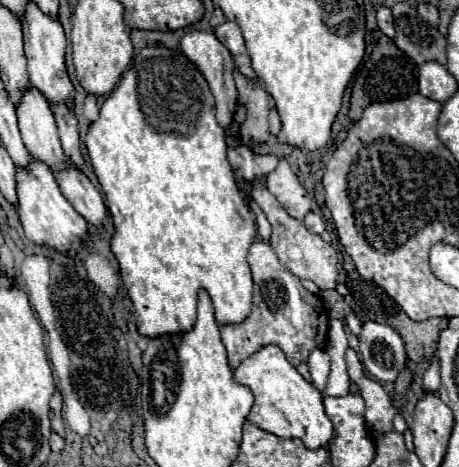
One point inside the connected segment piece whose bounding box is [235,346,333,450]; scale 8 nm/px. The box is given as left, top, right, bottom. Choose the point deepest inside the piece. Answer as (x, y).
(286, 405)

